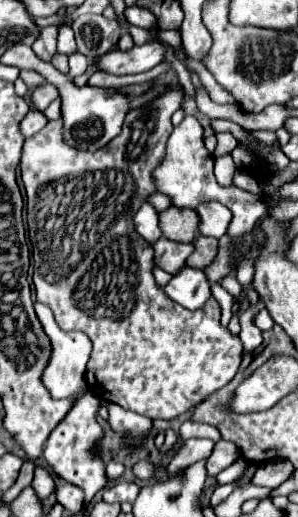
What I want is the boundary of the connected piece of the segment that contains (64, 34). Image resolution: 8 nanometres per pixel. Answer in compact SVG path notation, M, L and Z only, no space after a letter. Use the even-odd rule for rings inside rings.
M59 26L57 50L59 50L61 54L73 54L73 52L75 52L75 38L73 38L71 26Z

